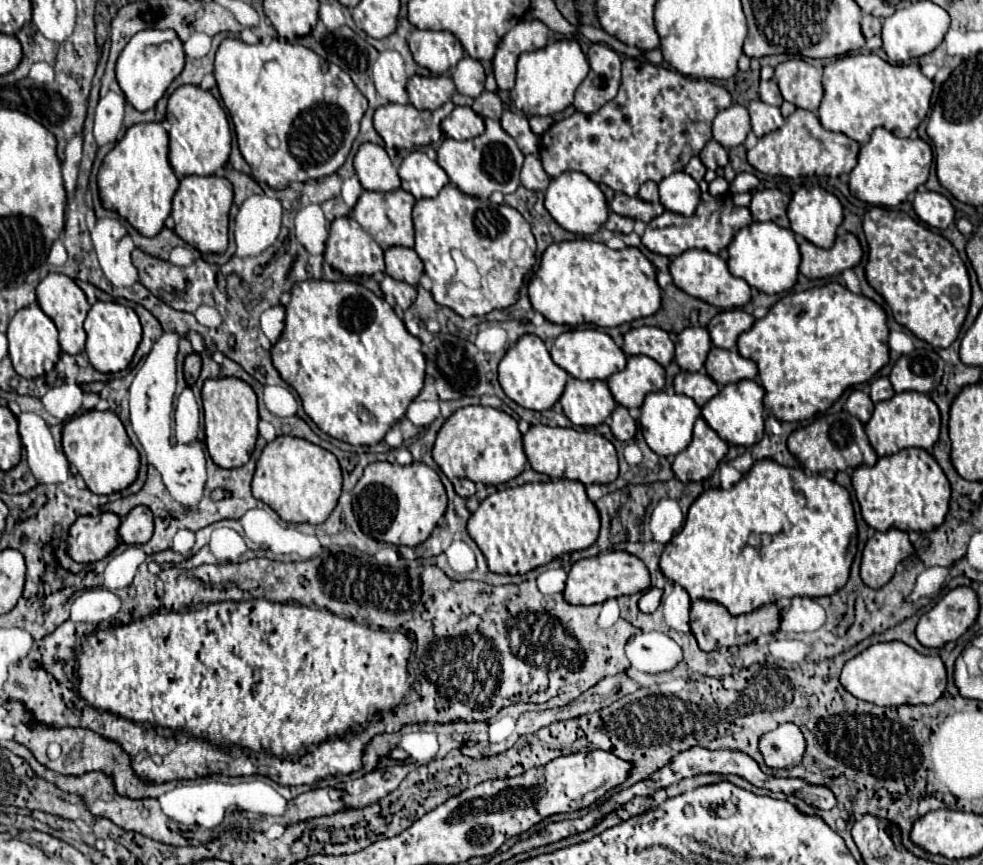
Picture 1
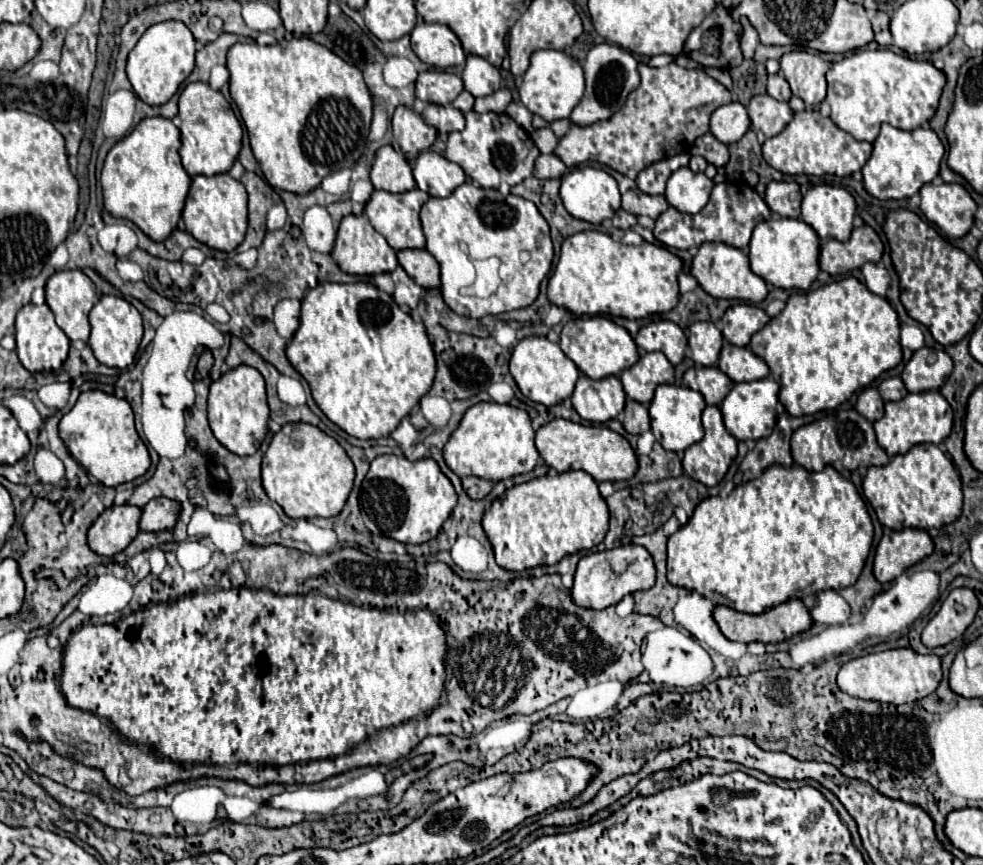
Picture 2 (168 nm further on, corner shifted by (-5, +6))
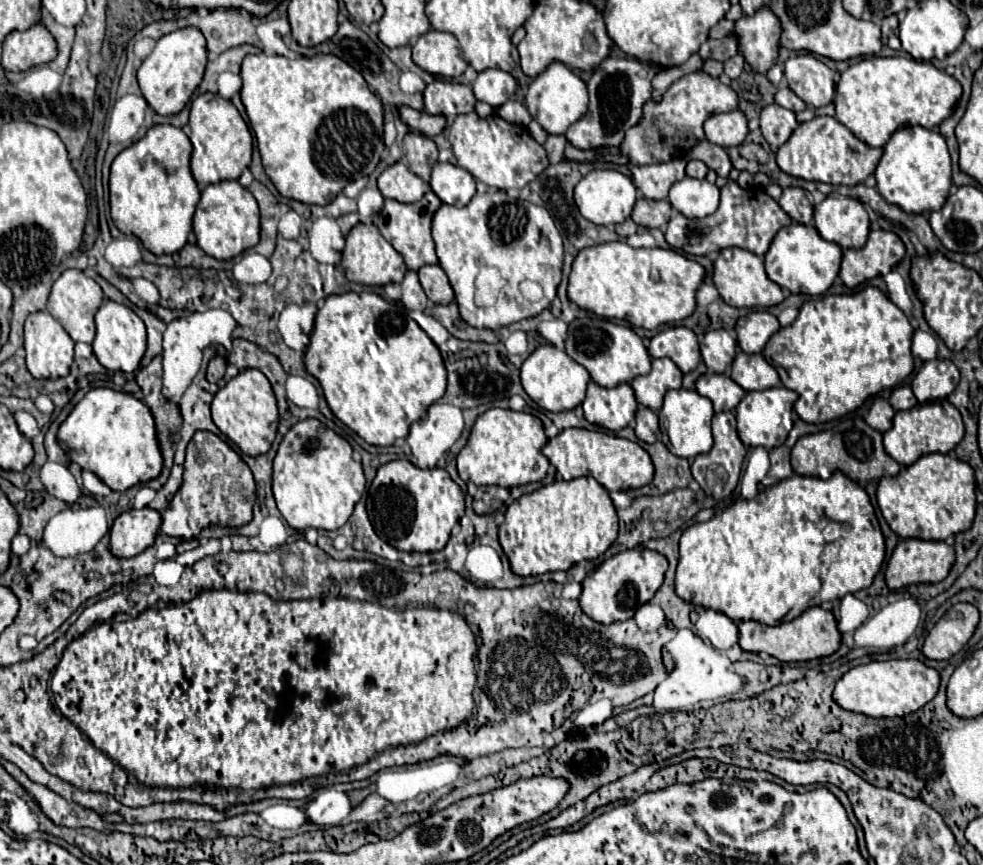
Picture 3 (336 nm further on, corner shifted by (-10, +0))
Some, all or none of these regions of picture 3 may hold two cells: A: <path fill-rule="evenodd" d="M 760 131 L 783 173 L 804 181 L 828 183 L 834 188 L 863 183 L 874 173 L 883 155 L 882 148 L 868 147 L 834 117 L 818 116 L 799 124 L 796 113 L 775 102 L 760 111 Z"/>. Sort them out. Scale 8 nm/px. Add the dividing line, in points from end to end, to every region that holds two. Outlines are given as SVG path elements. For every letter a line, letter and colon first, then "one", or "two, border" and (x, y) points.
A: two, border (799, 124), (787, 139), (775, 152)

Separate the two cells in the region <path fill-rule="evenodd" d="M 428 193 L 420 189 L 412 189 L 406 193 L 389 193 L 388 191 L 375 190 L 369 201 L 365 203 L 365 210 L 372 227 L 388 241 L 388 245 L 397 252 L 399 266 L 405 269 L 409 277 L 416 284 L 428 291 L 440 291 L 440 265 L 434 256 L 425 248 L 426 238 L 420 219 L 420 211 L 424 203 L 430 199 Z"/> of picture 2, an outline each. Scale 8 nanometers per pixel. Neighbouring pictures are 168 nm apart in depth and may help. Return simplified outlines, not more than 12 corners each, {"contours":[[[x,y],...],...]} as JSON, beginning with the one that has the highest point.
{"contours":[[[417,188],[375,190],[365,203],[372,227],[396,252],[424,249]],[[426,248],[397,252],[416,284],[440,291],[440,265]]]}

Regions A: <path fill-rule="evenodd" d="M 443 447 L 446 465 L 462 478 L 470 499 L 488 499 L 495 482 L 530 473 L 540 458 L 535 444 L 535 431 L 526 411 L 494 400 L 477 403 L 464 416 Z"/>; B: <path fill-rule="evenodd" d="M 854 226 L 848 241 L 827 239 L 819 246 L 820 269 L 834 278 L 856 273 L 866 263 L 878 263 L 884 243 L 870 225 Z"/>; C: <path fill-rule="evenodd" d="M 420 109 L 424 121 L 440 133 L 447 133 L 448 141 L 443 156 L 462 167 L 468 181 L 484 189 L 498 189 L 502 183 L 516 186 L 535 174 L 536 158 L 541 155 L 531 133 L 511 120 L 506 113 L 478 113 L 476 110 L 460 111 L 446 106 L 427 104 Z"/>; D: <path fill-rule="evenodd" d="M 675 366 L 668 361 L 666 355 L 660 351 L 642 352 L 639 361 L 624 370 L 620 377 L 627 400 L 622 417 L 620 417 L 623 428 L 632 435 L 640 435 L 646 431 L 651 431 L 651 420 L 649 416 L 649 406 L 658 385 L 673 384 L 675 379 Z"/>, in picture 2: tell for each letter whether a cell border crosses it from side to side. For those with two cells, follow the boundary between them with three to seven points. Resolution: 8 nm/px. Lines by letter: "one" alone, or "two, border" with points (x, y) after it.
A: two, border (462, 479), (468, 475), (474, 475), (490, 480), (493, 483)
B: one
C: two, border (463, 113), (463, 128), (461, 130), (454, 130), (449, 134)
D: two, border (627, 398), (633, 398), (648, 407)

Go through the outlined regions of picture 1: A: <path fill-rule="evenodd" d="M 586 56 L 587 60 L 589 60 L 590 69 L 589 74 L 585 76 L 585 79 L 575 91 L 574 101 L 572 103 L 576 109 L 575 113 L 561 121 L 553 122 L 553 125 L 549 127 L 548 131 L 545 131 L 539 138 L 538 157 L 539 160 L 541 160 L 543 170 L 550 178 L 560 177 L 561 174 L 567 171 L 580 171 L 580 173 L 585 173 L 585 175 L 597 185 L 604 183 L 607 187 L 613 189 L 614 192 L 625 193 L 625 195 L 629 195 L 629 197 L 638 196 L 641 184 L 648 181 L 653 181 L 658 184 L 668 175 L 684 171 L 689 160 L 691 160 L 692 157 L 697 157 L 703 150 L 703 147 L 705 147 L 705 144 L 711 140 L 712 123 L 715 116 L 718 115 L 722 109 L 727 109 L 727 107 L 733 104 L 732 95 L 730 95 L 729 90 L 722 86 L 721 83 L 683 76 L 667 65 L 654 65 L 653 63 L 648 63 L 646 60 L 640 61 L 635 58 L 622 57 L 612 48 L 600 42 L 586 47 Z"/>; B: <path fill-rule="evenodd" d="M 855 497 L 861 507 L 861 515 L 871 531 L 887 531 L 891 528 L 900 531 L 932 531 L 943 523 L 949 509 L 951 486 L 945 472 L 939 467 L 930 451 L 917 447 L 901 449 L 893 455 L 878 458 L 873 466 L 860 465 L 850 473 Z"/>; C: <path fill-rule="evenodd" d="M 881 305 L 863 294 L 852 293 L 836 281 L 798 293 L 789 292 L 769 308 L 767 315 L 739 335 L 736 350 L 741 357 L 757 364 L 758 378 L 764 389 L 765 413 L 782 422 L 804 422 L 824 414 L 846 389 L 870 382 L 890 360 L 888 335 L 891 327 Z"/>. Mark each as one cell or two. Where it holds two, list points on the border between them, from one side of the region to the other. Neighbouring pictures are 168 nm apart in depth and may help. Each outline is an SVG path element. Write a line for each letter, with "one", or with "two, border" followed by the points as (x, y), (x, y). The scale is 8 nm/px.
A: two, border (623, 57), (621, 60), (620, 83), (615, 96), (592, 113), (576, 110)
B: one
C: one

